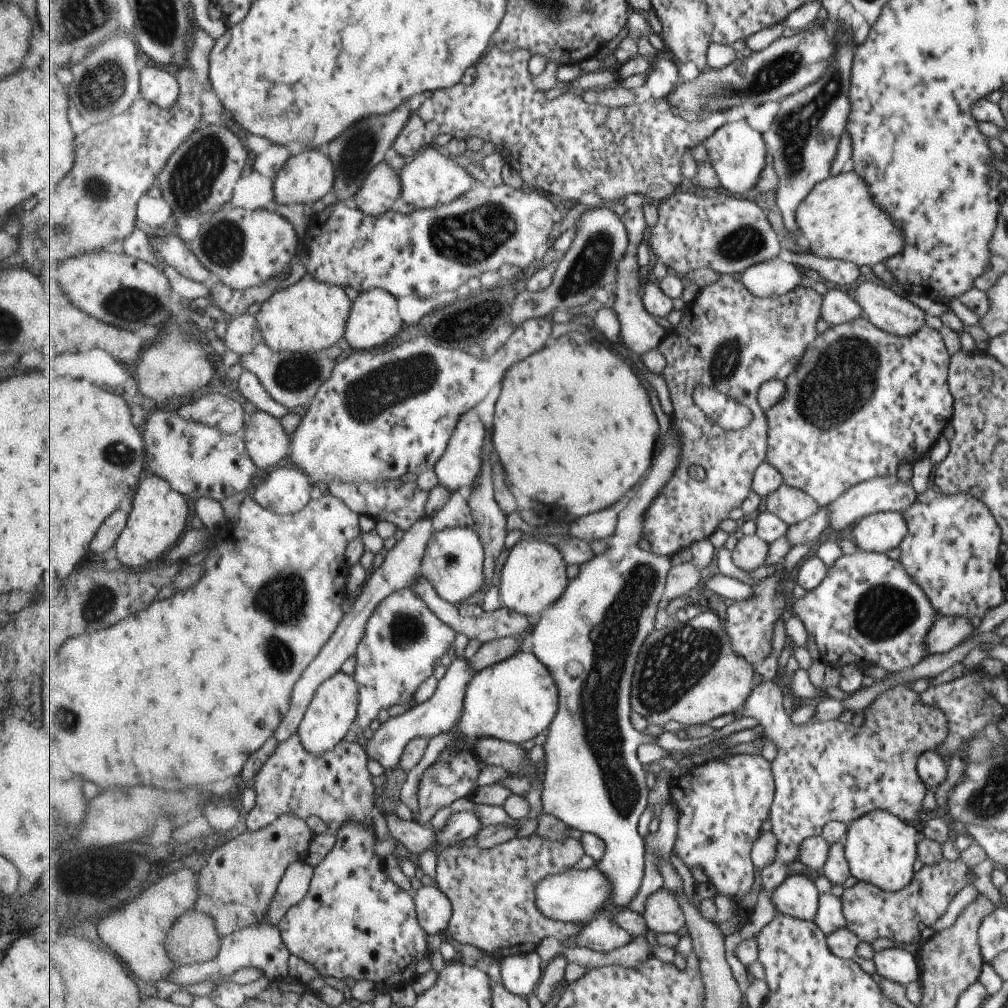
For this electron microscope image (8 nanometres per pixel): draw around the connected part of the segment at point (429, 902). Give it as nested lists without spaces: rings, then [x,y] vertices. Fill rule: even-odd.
[[[438,885],[421,886],[414,899],[419,922],[428,934],[445,932],[454,915],[454,904]]]

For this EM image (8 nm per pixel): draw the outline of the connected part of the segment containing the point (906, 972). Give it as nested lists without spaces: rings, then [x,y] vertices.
[[[903,947],[884,948],[874,952],[870,958],[875,966],[875,972],[895,984],[905,986],[918,980],[918,968],[914,956]]]

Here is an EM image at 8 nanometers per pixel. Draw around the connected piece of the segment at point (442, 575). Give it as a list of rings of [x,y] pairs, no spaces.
[[[456,526],[435,531],[429,539],[422,572],[437,592],[451,604],[459,605],[474,599],[486,584],[486,550],[476,530],[467,526]]]

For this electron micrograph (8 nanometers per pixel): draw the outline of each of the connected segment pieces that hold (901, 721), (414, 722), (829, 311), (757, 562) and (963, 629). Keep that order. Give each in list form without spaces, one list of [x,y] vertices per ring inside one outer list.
[[[776,677],[756,685],[745,705],[737,713],[723,714],[711,720],[710,726],[719,729],[732,722],[734,716],[753,717],[762,728],[764,740],[771,740],[778,749],[778,754],[772,761],[776,794],[769,818],[772,824],[771,830],[779,841],[778,855],[769,866],[760,870],[761,886],[769,895],[789,878],[789,870],[787,870],[789,862],[798,860],[801,843],[807,838],[819,835],[825,824],[830,821],[839,821],[848,825],[875,809],[887,811],[902,821],[925,815],[925,811],[921,811],[921,800],[926,790],[915,772],[915,761],[923,751],[937,749],[948,735],[944,712],[937,707],[923,704],[918,695],[928,687],[930,679],[919,678],[913,682],[897,684],[881,692],[860,711],[863,723],[859,726],[849,723],[851,715],[858,714],[859,711],[843,711],[836,719],[824,722],[793,724],[789,718],[791,714],[783,708],[783,694],[786,690]]]
[[[456,657],[447,666],[446,673],[437,682],[435,693],[429,700],[409,709],[402,715],[389,718],[380,727],[375,727],[369,732],[369,742],[366,748],[369,758],[374,758],[386,769],[396,768],[402,752],[413,739],[423,737],[429,740],[429,738],[435,738],[437,734],[443,734],[455,728],[464,711],[467,687],[478,674],[471,658]]]
[[[829,287],[823,295],[821,315],[831,326],[848,323],[860,317],[859,305],[851,296],[845,296],[843,292],[837,292],[833,287]]]
[[[743,535],[731,551],[733,563],[746,571],[755,570],[765,564],[770,544],[759,535]]]
[[[939,617],[924,638],[928,654],[944,653],[967,639],[975,630],[969,619],[963,617]]]

